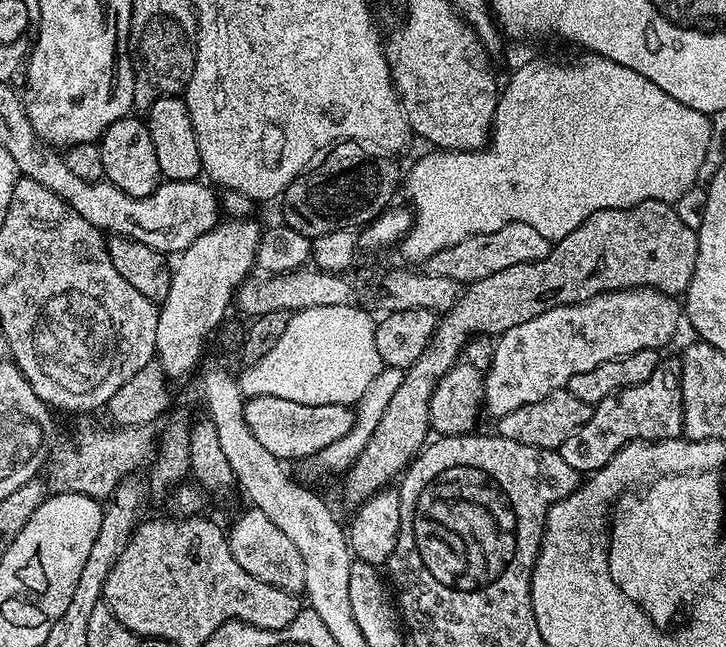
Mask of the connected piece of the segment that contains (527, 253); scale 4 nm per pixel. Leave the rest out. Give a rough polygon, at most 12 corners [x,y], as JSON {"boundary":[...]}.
{"boundary":[[511,220],[426,261],[432,276],[467,286],[538,262],[553,241]]}

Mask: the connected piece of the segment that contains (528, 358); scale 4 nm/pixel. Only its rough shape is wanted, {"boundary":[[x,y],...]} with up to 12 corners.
{"boundary":[[627,288],[546,310],[495,341],[492,418],[610,358],[663,349],[677,297]]}

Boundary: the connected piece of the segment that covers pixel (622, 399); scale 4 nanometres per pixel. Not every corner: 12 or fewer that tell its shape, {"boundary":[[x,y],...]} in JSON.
{"boundary":[[680,362],[602,398],[558,451],[582,474],[683,431]]}

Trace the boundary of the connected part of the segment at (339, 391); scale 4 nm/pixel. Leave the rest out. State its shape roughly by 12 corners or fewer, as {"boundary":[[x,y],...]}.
{"boundary":[[355,303],[291,313],[245,397],[351,405],[382,365]]}

